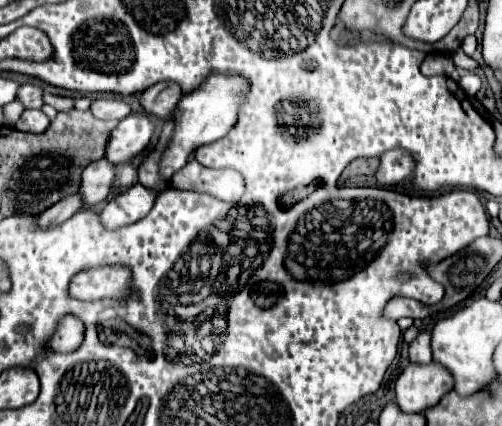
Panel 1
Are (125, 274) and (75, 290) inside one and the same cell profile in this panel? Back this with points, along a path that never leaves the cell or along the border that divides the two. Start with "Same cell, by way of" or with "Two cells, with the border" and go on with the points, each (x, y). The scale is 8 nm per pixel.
Same cell, by way of (102, 287)

